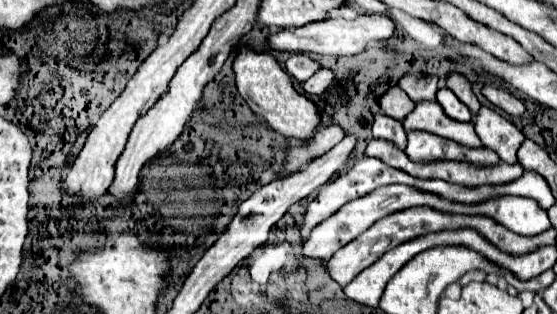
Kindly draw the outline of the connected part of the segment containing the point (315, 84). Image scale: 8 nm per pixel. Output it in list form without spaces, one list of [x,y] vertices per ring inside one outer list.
[[[321,68],[307,82],[303,82],[303,90],[307,94],[325,94],[335,84],[335,72],[331,68]]]

